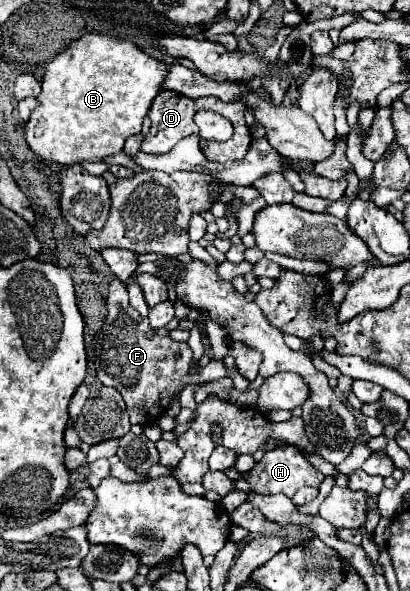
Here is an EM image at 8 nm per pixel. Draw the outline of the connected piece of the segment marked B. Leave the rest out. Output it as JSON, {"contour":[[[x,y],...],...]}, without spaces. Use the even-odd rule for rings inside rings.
{"contour":[[[87,33],[75,41],[69,49],[59,53],[45,67],[43,91],[37,97],[39,105],[25,123],[25,141],[33,153],[41,159],[57,165],[81,165],[83,161],[99,163],[111,155],[121,153],[127,137],[141,133],[143,117],[147,115],[155,95],[161,91],[161,79],[165,79],[163,63],[145,55],[129,41]]]}

